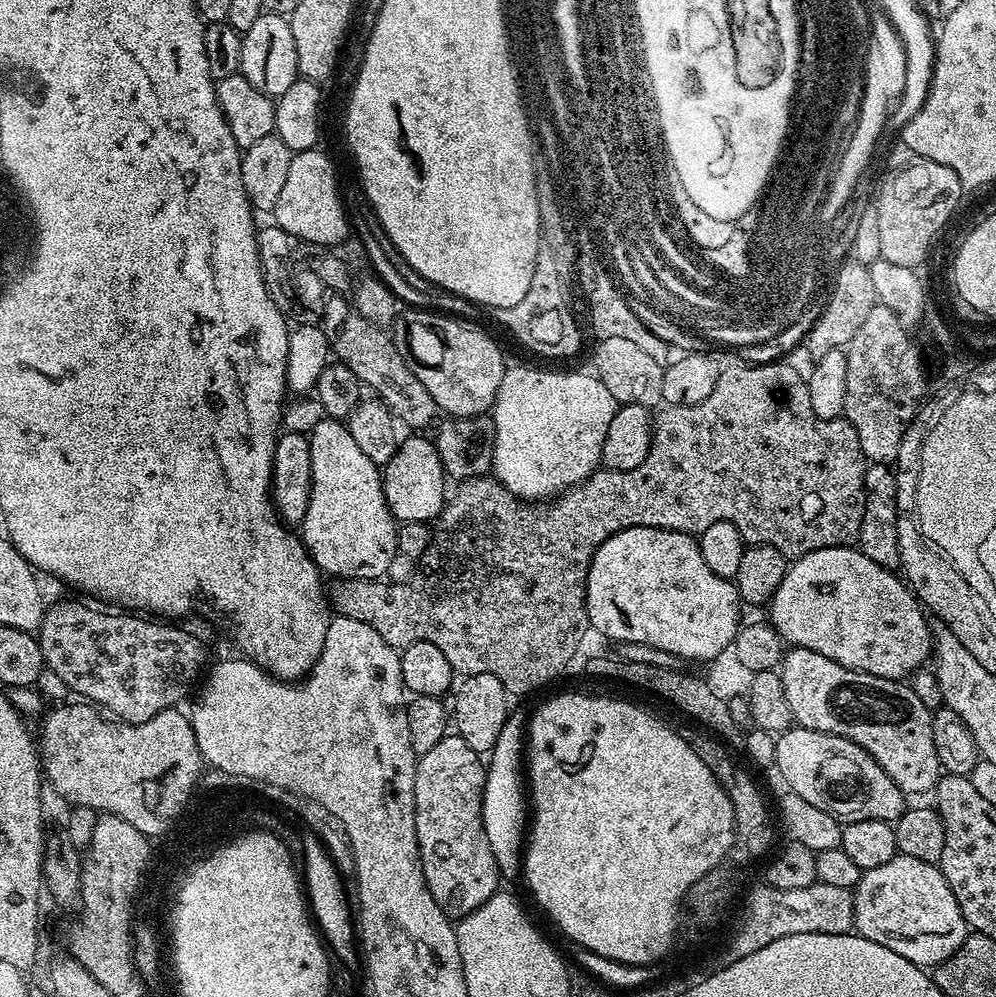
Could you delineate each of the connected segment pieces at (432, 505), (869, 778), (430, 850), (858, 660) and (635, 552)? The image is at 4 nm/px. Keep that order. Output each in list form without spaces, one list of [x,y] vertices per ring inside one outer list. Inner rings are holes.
[[[424,434],[408,435],[410,436],[399,441],[396,453],[388,464],[383,465],[384,497],[396,521],[432,522],[439,517],[446,503],[446,473],[442,458],[438,458],[436,445],[429,437],[427,440]]]
[[[793,726],[775,737],[774,768],[788,783],[788,792],[806,798],[810,806],[826,810],[841,825],[867,820],[899,820],[906,810],[905,793],[892,781],[890,774],[862,746],[841,736]]]
[[[455,734],[444,736],[438,746],[426,750],[426,754],[416,762],[414,806],[422,870],[430,894],[434,894],[434,902],[438,902],[438,906],[452,918],[478,910],[478,906],[490,899],[502,884],[498,864],[490,850],[490,841],[486,838],[483,826],[485,767],[481,753],[470,750],[470,746],[466,746],[466,742],[462,742],[462,738]]]
[[[856,546],[823,548],[795,557],[772,596],[771,608],[770,623],[785,645],[812,650],[855,672],[904,682],[921,671],[932,656],[930,620],[912,589],[893,569],[870,562]]]
[[[631,528],[606,538],[606,542],[602,542],[602,546],[598,546],[588,571],[586,602],[588,603],[588,623],[595,631],[597,628],[602,635],[609,636],[610,639],[616,640],[615,642],[648,643],[650,646],[659,648],[659,650],[669,651],[670,654],[680,657],[681,661],[684,662],[688,662],[688,660],[712,661],[716,655],[732,646],[732,641],[736,639],[736,634],[742,627],[742,619],[740,620],[742,601],[740,591],[736,589],[735,583],[726,577],[719,577],[718,574],[710,570],[702,556],[697,537],[687,536],[684,532],[675,532],[665,528]]]

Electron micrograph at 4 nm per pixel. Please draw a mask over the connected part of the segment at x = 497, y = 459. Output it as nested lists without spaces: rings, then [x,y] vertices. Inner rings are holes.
[[[508,366],[504,372],[501,386],[498,388],[495,405],[491,409],[492,424],[496,428],[496,437],[492,439],[492,470],[491,475],[501,484],[506,486],[519,499],[529,502],[544,502],[550,494],[559,494],[571,488],[573,484],[580,484],[587,480],[593,472],[601,467],[602,446],[606,442],[606,430],[610,430],[610,422],[614,418],[618,403],[606,386],[595,374],[587,376],[584,372],[543,372],[540,368],[513,368]]]

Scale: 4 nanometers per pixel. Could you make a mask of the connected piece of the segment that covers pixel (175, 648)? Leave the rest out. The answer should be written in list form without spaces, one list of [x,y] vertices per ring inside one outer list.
[[[68,600],[53,608],[51,605],[45,611],[38,639],[45,669],[62,678],[69,693],[77,692],[80,695],[77,697],[107,710],[117,720],[141,724],[150,722],[154,714],[167,708],[175,708],[181,703],[179,700],[191,690],[192,683],[196,680],[196,672],[205,671],[204,644],[195,640],[186,629],[179,628],[176,625],[179,623],[157,622],[140,614],[128,615],[132,616],[115,616],[112,612],[99,612],[88,604],[75,604]]]

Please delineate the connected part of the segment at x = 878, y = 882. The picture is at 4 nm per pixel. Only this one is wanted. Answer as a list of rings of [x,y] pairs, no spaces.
[[[898,854],[893,860],[886,862],[886,866],[863,869],[860,881],[852,892],[852,901],[855,935],[870,942],[878,942],[878,946],[886,946],[886,950],[894,950],[894,954],[902,954],[902,958],[925,970],[935,969],[937,964],[953,956],[970,934],[962,910],[939,867],[930,862],[922,862],[918,858]]]

